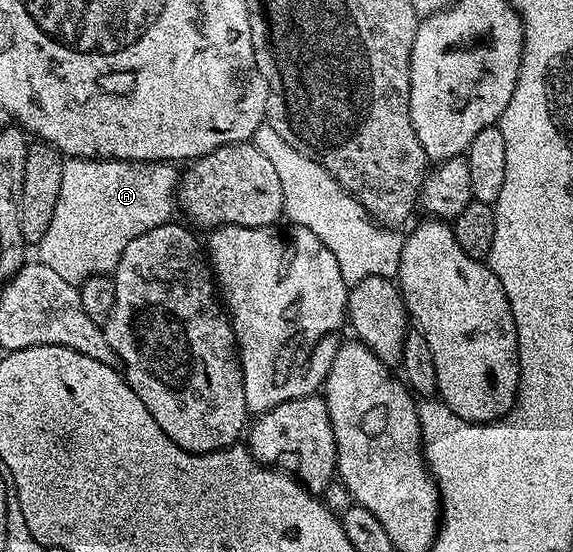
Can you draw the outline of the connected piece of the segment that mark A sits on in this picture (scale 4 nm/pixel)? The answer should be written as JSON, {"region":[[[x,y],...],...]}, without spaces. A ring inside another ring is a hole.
{"region":[[[66,159],[59,202],[55,202],[51,226],[47,226],[39,245],[40,263],[76,285],[92,276],[113,273],[127,242],[135,242],[139,234],[174,219],[179,172],[173,168],[169,162]]]}

